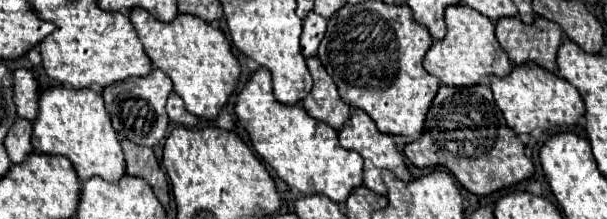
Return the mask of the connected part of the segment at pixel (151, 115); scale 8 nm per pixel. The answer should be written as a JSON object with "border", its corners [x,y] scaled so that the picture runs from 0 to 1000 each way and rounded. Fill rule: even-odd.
{"border":[[[259,311],[239,356],[209,356],[203,374],[176,393],[170,447],[193,612],[232,667],[259,667],[272,630],[278,584],[278,530],[272,475],[282,420],[285,420],[282,356]]]}

